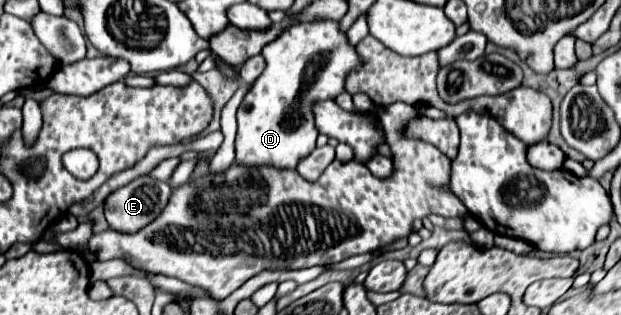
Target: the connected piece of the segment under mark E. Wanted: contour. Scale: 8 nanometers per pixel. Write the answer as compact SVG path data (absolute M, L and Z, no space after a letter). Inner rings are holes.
M149 175L137 177L131 183L119 187L117 191L113 191L107 199L105 199L105 219L109 223L111 229L115 231L123 231L123 233L135 233L139 231L139 227L145 227L147 223L151 223L151 219L155 219L159 215L159 211L163 211L163 207L167 205L167 199L171 195L171 185L165 181L157 181Z

